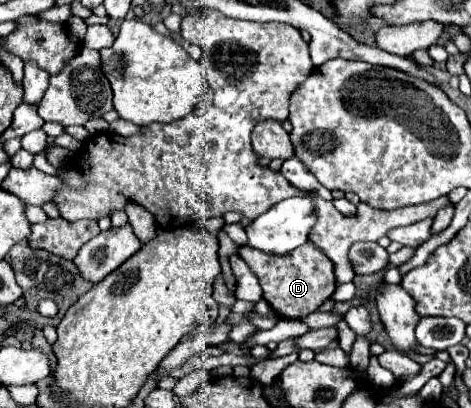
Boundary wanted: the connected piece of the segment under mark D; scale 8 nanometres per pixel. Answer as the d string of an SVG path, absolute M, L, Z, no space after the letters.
M311 243L297 247L293 255L285 255L281 259L273 255L261 255L261 251L249 251L249 247L241 247L239 255L257 275L263 287L263 299L283 319L303 319L305 315L315 313L335 291L333 263Z

